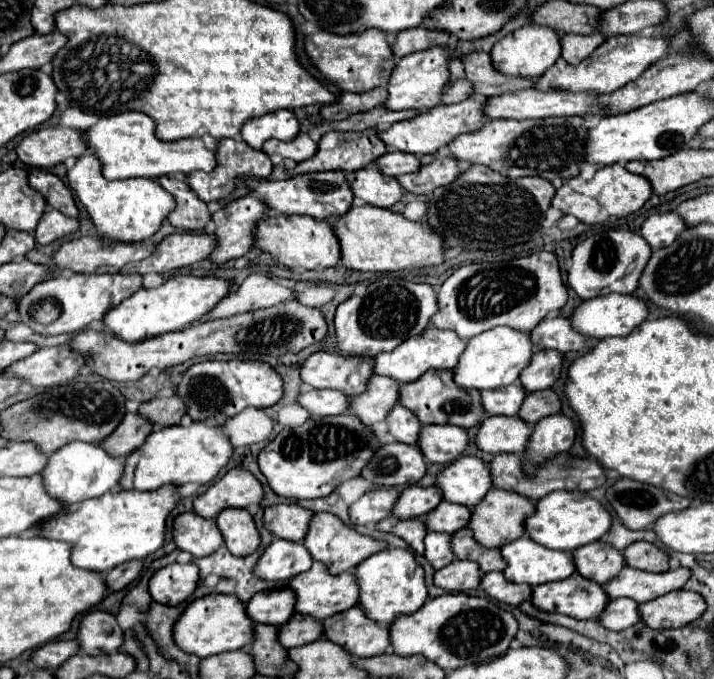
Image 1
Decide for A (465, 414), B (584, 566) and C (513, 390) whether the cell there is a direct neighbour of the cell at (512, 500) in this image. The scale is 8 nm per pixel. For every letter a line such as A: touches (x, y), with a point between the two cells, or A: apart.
A: apart
B: apart
C: apart

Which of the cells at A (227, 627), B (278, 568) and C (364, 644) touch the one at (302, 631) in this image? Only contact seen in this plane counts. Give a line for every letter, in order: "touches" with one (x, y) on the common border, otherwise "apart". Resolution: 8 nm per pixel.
A: apart
B: apart
C: touches (323, 629)

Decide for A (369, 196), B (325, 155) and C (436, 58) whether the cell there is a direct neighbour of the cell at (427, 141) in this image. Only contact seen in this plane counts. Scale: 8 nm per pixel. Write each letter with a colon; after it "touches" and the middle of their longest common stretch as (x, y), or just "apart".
A: apart
B: touches (381, 140)
C: touches (429, 108)

